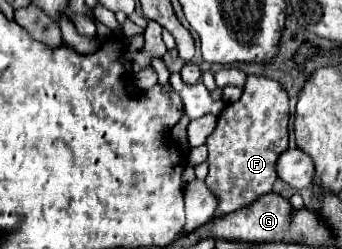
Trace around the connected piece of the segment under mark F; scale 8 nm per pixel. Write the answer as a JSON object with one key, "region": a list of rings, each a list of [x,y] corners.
{"region":[[[251,75],[239,101],[225,105],[217,117],[215,131],[207,137],[207,187],[219,197],[215,217],[231,213],[253,203],[259,195],[271,191],[277,179],[277,157],[287,151],[289,97],[287,91],[269,77]]]}

